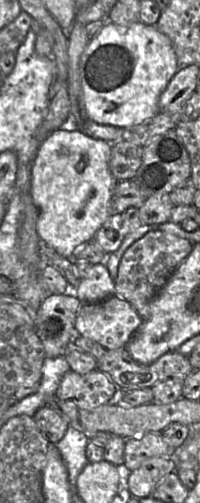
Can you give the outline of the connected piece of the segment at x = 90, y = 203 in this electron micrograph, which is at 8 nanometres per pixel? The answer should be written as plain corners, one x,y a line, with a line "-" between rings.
57,129
39,145
31,166
31,194
38,209
37,233
58,254
72,258
75,250
93,240
95,233
113,214
111,201
117,180
110,171
112,145
79,130

